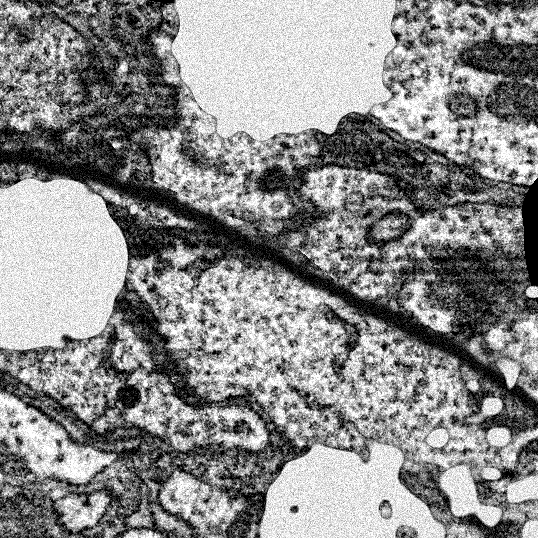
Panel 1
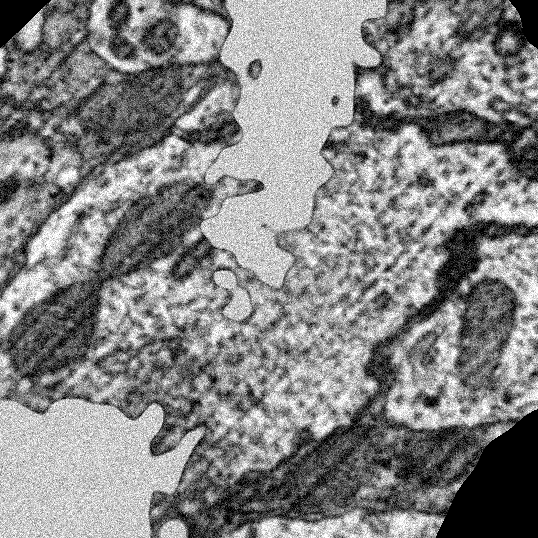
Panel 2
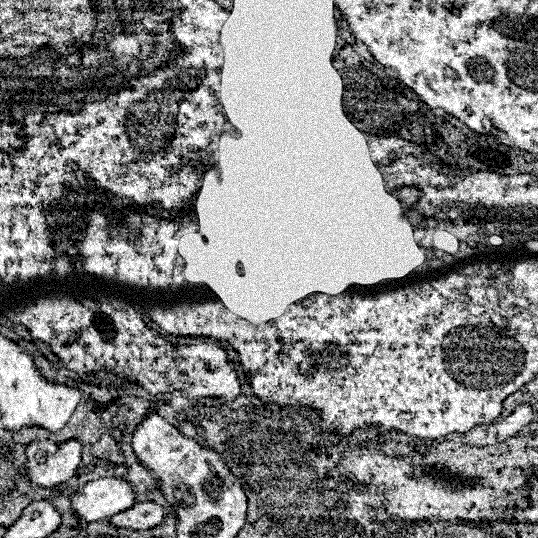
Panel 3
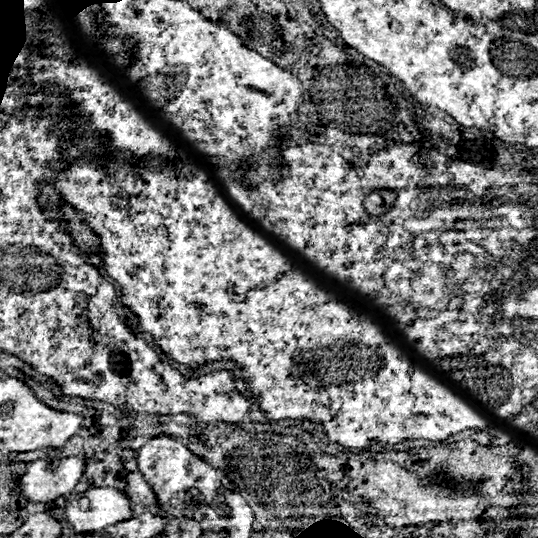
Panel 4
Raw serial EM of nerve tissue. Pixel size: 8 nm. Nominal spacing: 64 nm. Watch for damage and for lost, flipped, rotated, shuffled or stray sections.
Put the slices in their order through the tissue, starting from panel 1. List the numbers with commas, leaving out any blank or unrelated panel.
1, 3, 4, 2

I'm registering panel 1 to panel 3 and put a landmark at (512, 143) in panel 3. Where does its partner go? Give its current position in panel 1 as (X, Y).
(489, 174)

